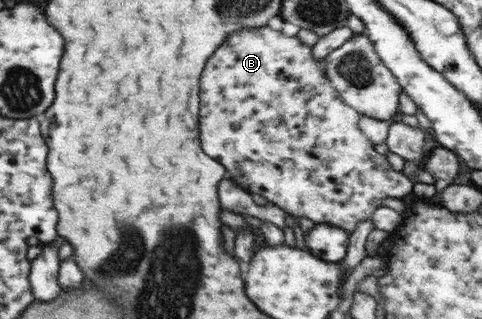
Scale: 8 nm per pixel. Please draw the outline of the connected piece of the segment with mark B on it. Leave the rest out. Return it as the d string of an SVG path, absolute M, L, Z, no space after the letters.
M268 26L253 27L253 29L241 29L233 31L229 35L229 43L205 63L205 75L201 75L201 143L205 143L205 151L213 155L213 159L224 164L225 171L229 172L229 178L242 188L247 194L262 195L268 203L280 207L285 213L294 217L310 219L314 224L323 223L351 233L353 229L371 217L374 209L383 203L385 197L402 198L411 193L411 181L405 175L399 175L393 171L385 159L385 155L375 153L373 144L363 132L357 128L359 113L340 98L333 89L329 78L324 74L322 61L312 57L312 47L299 42L296 36L287 37L281 31L275 31Z

